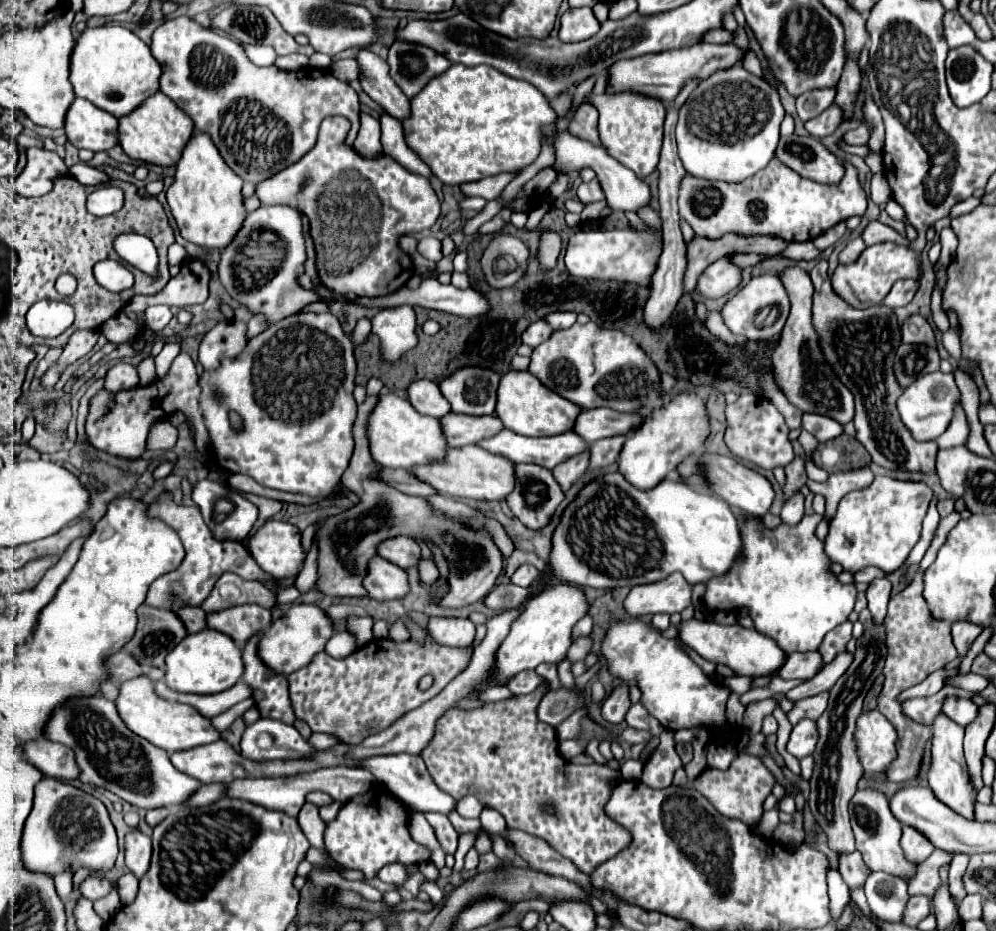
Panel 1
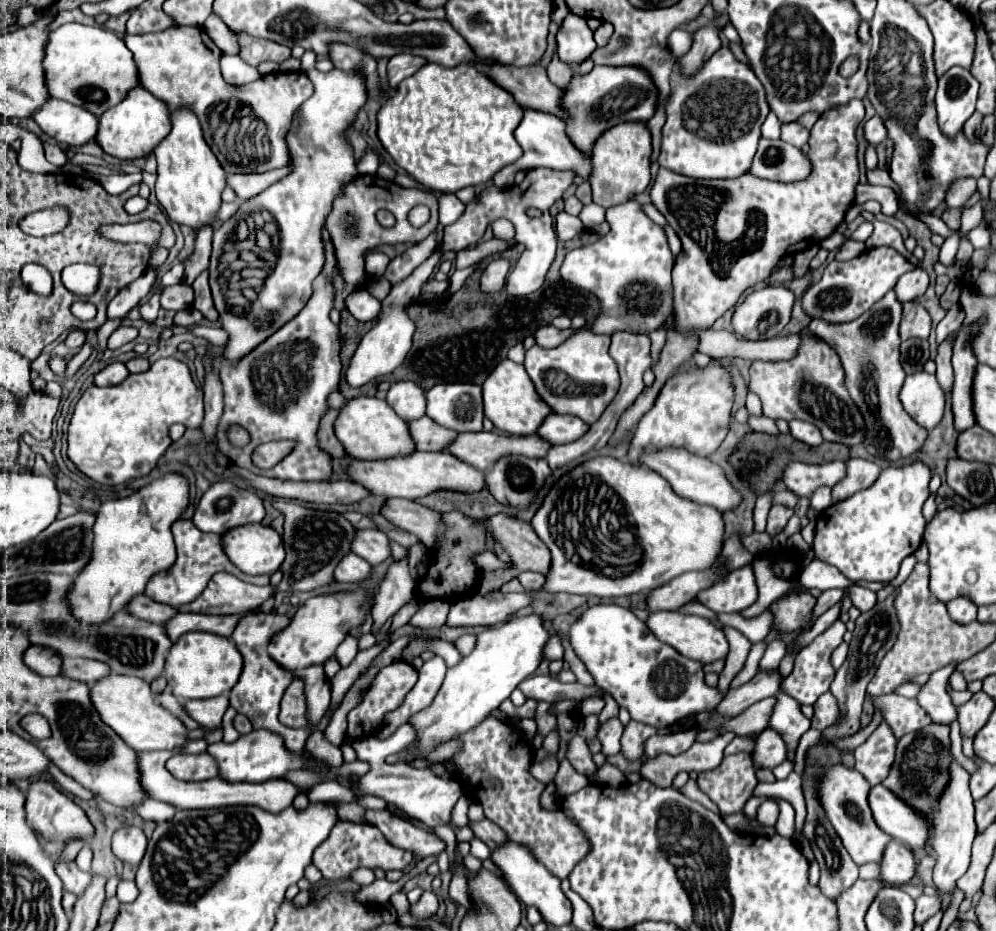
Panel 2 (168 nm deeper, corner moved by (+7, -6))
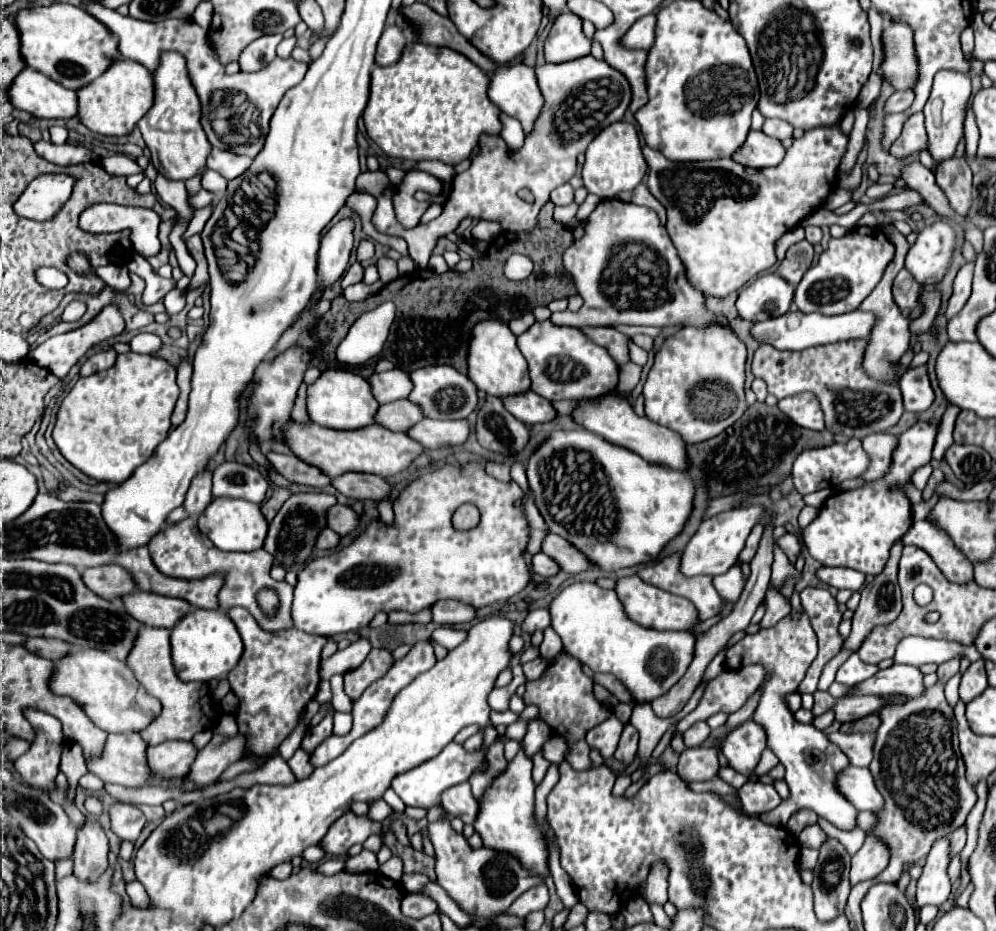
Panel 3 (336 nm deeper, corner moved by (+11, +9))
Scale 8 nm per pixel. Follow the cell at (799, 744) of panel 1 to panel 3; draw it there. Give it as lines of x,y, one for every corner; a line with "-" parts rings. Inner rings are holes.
748,719
726,737
722,753
730,761
732,769
750,777
766,747
766,731
762,729
762,725

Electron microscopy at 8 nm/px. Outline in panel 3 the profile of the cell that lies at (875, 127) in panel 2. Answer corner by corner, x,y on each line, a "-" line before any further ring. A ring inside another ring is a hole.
896,91
886,99
882,109
884,109
884,113
902,113
912,105
912,101
914,101
912,91

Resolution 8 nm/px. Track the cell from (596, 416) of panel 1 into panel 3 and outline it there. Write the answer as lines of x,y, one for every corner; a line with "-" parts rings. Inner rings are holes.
526,391
522,395
514,395
504,399
504,407
522,423
526,425
536,425
536,423
548,423
552,421
558,413
552,407
550,401
544,397
538,397
534,391

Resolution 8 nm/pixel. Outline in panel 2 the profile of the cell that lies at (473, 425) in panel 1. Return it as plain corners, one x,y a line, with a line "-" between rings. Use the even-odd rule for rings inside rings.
428,416
408,422
408,428
410,428
410,436
414,436
416,450
444,450
456,438
452,430
440,428

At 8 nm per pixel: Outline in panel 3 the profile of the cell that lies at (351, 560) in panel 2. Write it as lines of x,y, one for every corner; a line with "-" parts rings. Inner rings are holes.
324,529
322,537
318,537
318,545
316,547
322,549
322,551
328,551
328,549
334,549
338,545
340,545
340,535
334,533
332,529

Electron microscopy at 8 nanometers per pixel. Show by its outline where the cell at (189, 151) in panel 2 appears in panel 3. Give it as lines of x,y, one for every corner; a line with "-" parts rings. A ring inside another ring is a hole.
162,53
162,61
154,71
156,103
138,121
138,129
152,153
152,165
160,175
170,181
186,181
190,177
202,175
206,171
206,159
212,151
212,145
206,139
206,133
200,125
200,101
190,83
186,61
180,53

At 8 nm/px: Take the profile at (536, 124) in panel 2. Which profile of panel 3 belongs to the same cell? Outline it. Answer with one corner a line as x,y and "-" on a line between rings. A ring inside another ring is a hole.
520,63
500,69
492,75
488,95
502,113
522,123
526,135
534,131
534,125
544,107
544,97
536,81
534,67

